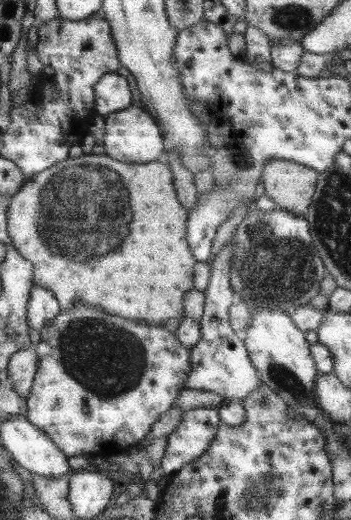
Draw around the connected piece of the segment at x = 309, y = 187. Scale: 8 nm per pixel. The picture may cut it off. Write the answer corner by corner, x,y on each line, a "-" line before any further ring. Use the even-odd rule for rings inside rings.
271,160
262,170
260,180
262,191
274,201
276,207
306,216
316,193
318,176
320,176
319,171
310,166
294,161

